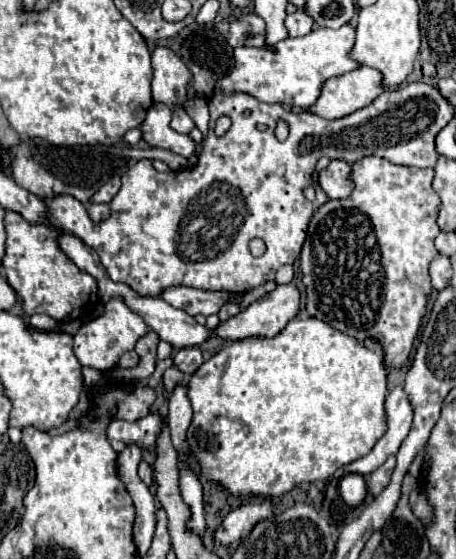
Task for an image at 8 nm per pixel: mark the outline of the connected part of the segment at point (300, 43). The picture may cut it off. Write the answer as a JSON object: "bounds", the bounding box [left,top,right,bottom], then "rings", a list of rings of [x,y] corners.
{"bounds":[216,24,358,108],"rings":[[[344,24],[338,30],[318,28],[300,38],[286,38],[274,44],[274,48],[236,48],[234,70],[216,82],[216,90],[222,90],[226,96],[236,92],[252,94],[266,104],[296,104],[300,108],[310,108],[320,96],[324,80],[358,68],[358,64],[348,58],[352,46],[354,28]]]}

